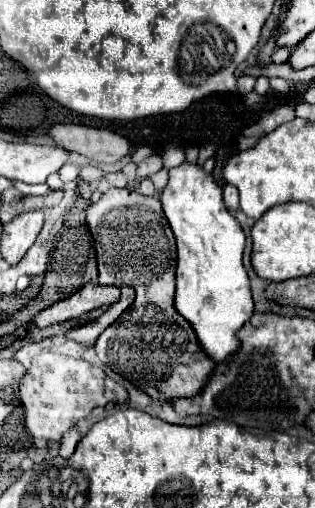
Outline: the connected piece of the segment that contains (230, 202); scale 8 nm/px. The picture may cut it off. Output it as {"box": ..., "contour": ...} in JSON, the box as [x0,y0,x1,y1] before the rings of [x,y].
{"box":[224,184,238,208],"contour":[[[224,184],[224,202],[228,208],[238,208],[238,190],[232,184]]]}

